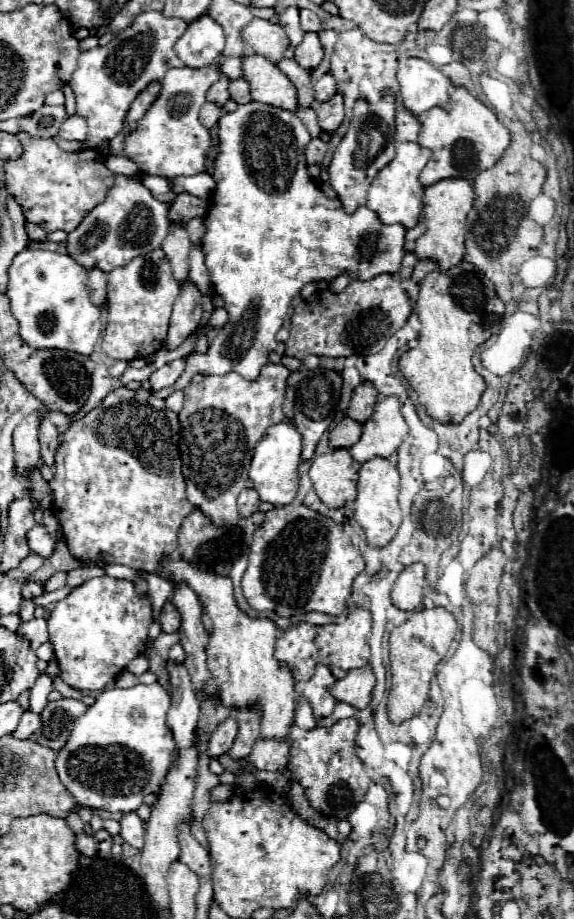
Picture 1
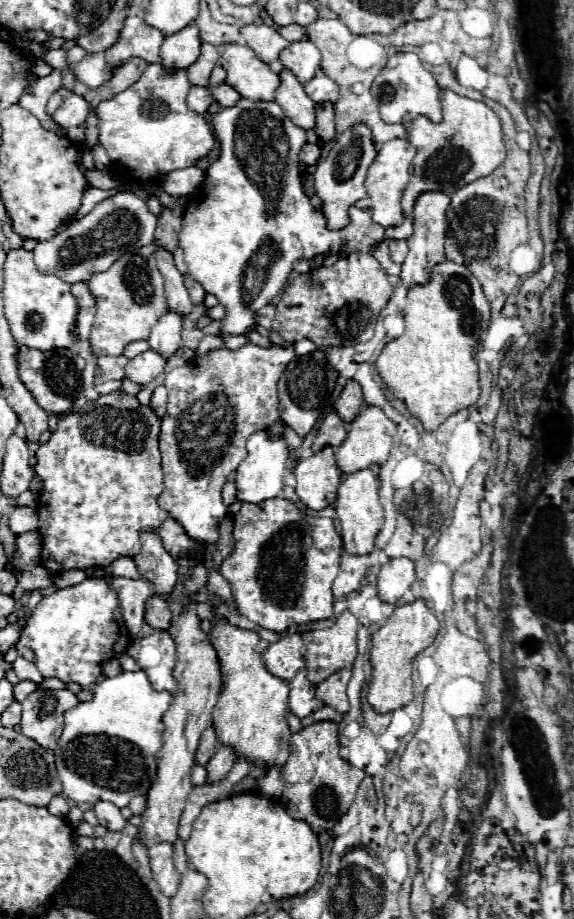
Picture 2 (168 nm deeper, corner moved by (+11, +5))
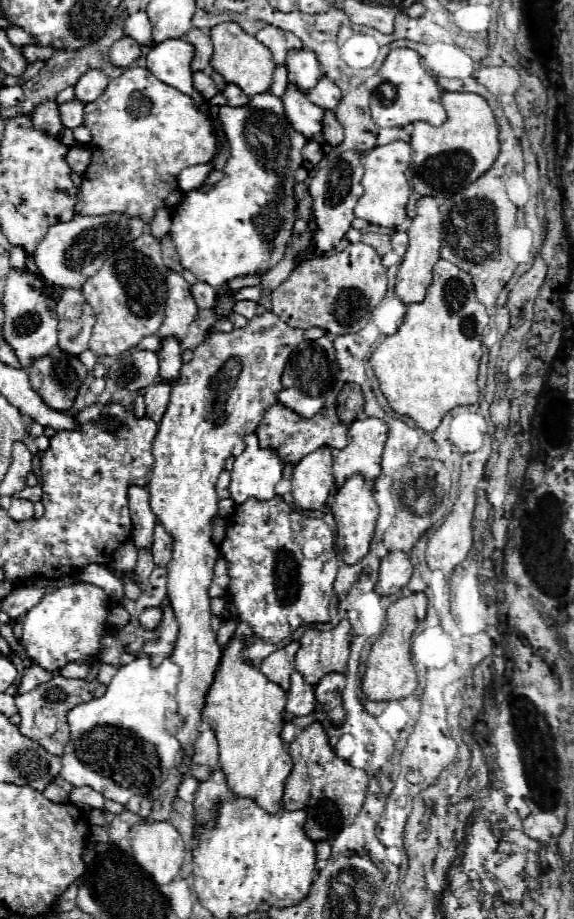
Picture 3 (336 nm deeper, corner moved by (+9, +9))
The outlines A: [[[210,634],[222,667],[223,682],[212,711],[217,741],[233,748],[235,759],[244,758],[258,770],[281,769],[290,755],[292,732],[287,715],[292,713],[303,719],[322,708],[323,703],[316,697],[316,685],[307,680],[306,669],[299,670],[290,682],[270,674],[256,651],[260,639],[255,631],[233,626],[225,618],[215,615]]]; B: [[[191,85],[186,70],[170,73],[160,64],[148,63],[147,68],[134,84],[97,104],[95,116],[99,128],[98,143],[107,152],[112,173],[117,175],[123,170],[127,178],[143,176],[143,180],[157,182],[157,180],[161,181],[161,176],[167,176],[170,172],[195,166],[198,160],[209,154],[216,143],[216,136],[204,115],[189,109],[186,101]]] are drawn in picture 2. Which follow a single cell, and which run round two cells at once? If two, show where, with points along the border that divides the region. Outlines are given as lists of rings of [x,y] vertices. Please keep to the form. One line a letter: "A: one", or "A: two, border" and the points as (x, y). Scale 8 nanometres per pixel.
A: two, border (288, 682), (288, 708), (290, 712)
B: one

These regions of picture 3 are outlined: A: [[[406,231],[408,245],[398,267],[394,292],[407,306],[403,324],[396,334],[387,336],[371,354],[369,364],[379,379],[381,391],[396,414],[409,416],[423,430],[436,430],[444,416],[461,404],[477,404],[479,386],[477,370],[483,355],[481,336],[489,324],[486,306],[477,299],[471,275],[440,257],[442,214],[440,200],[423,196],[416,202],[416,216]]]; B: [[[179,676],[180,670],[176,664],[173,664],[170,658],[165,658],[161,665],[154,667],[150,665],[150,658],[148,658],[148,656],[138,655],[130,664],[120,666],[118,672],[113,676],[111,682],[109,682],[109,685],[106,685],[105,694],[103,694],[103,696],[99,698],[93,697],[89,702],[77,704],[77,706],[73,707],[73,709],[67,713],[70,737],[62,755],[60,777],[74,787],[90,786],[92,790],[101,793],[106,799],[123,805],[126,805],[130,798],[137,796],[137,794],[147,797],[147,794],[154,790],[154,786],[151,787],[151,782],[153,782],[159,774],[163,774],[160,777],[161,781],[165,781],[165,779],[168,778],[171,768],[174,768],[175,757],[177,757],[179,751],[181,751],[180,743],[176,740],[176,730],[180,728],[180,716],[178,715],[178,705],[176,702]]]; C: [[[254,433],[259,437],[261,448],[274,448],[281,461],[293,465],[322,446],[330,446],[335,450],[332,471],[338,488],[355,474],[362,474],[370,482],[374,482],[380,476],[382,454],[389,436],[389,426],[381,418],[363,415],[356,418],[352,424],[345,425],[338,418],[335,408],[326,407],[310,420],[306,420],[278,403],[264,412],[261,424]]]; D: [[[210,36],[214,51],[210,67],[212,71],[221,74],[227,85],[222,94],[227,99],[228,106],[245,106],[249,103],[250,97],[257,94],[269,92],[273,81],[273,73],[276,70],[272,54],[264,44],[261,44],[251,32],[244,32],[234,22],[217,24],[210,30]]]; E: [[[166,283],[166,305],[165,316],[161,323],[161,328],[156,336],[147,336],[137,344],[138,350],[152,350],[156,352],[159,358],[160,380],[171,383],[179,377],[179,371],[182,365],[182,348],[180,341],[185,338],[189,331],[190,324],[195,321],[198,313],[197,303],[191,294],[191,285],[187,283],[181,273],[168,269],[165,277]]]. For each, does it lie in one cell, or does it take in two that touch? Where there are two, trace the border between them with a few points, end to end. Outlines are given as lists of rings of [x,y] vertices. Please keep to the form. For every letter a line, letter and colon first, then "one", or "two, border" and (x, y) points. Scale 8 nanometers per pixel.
A: two, border (441, 258), (432, 266), (432, 281), (428, 285), (422, 300), (408, 304)
B: one
C: two, border (348, 425), (346, 444), (342, 448), (335, 450)
D: two, border (227, 83), (234, 83), (246, 95), (250, 96)
E: two, border (179, 341), (174, 335), (166, 335), (159, 341), (160, 346), (156, 352)

